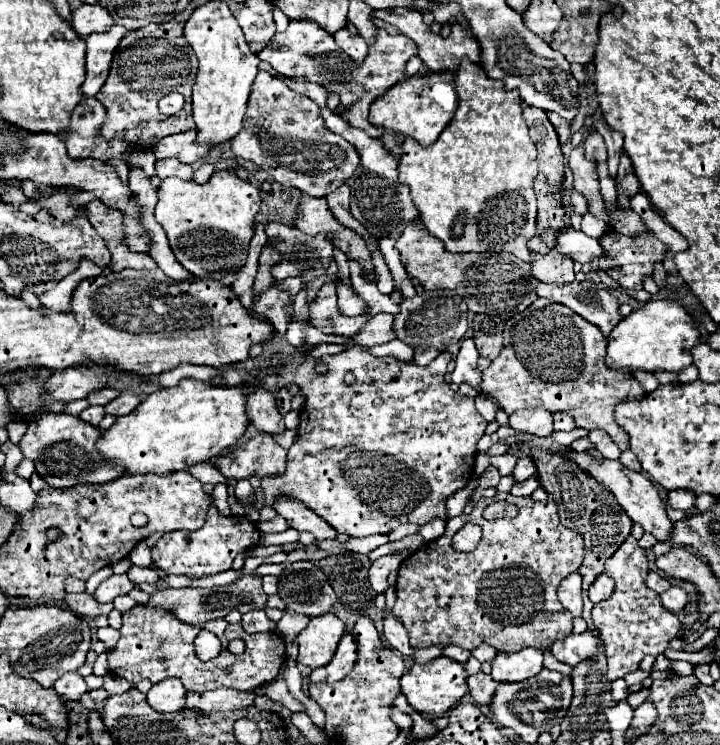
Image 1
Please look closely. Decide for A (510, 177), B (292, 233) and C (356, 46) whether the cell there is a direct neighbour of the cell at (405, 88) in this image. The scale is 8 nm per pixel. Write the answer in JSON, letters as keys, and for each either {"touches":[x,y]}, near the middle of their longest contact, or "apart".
{"A":{"touches":[446,125]},"B":"apart","C":"apart"}

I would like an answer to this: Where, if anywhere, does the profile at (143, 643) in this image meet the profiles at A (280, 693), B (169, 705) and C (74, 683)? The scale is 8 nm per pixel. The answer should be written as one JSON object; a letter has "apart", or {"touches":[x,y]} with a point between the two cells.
{"A":{"touches":[271,681]},"B":{"touches":[174,678]},"C":"apart"}

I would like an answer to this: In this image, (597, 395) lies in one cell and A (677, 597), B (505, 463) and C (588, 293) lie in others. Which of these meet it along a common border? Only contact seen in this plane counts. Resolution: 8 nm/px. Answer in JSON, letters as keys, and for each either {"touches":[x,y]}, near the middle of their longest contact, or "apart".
{"A":"apart","B":"apart","C":{"touches":[576,313]}}

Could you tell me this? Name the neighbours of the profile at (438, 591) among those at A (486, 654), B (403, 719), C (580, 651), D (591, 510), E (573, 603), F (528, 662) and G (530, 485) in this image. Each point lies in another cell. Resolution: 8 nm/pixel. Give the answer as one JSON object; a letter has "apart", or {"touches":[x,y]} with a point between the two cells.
{"A":{"touches":[486,643]},"B":"apart","C":{"touches":[560,639]},"D":{"touches":[570,528]},"E":{"touches":[559,598]},"F":{"touches":[520,649]},"G":{"touches":[518,496]}}

